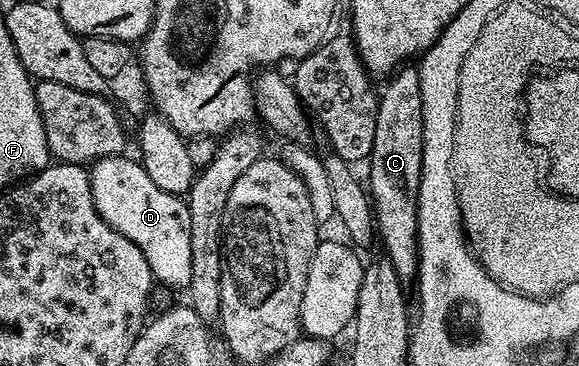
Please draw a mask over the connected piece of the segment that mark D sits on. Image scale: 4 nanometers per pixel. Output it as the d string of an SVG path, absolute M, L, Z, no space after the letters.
M116 155L113 157L101 157L98 161L94 162L90 166L89 176L91 179L91 194L93 195L93 203L97 207L97 211L103 216L110 225L115 226L120 233L126 233L132 241L141 247L141 251L145 255L145 259L149 263L151 268L151 276L156 282L161 281L165 285L181 285L181 287L187 287L190 283L190 276L193 273L193 260L192 260L192 244L190 243L190 219L189 219L189 207L186 200L178 193L170 193L169 191L163 191L161 187L157 187L157 183L153 183L153 179L149 179L149 175L142 167L142 164L138 160L132 159L130 161L127 155Z

